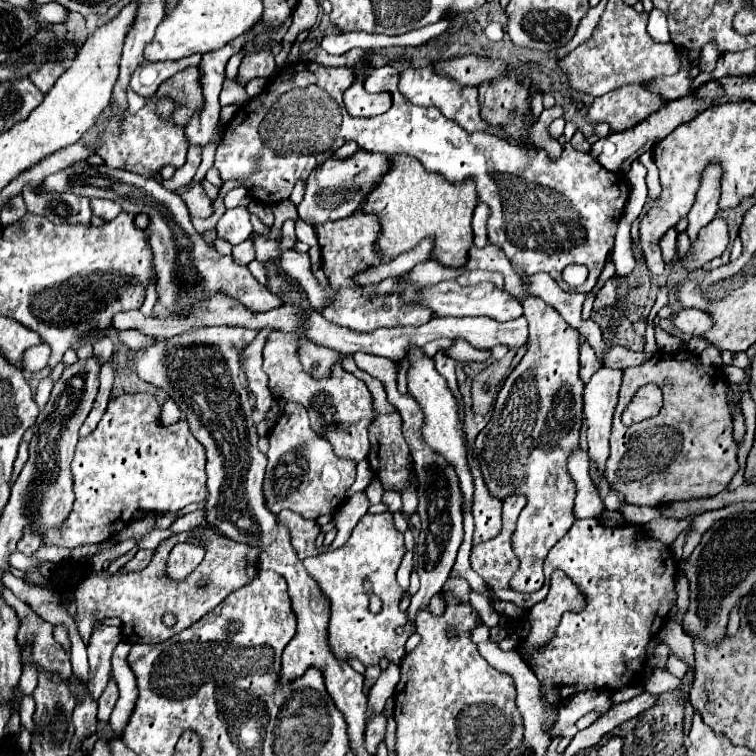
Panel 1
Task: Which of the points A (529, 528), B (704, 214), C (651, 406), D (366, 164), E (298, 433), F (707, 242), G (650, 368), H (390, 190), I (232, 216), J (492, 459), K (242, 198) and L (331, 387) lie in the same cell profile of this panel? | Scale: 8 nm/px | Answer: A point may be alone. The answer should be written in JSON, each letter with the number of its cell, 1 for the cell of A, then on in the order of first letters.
{"A":1,"B":2,"C":3,"D":4,"E":5,"F":6,"G":7,"H":8,"I":9,"J":1,"K":10,"L":11}

